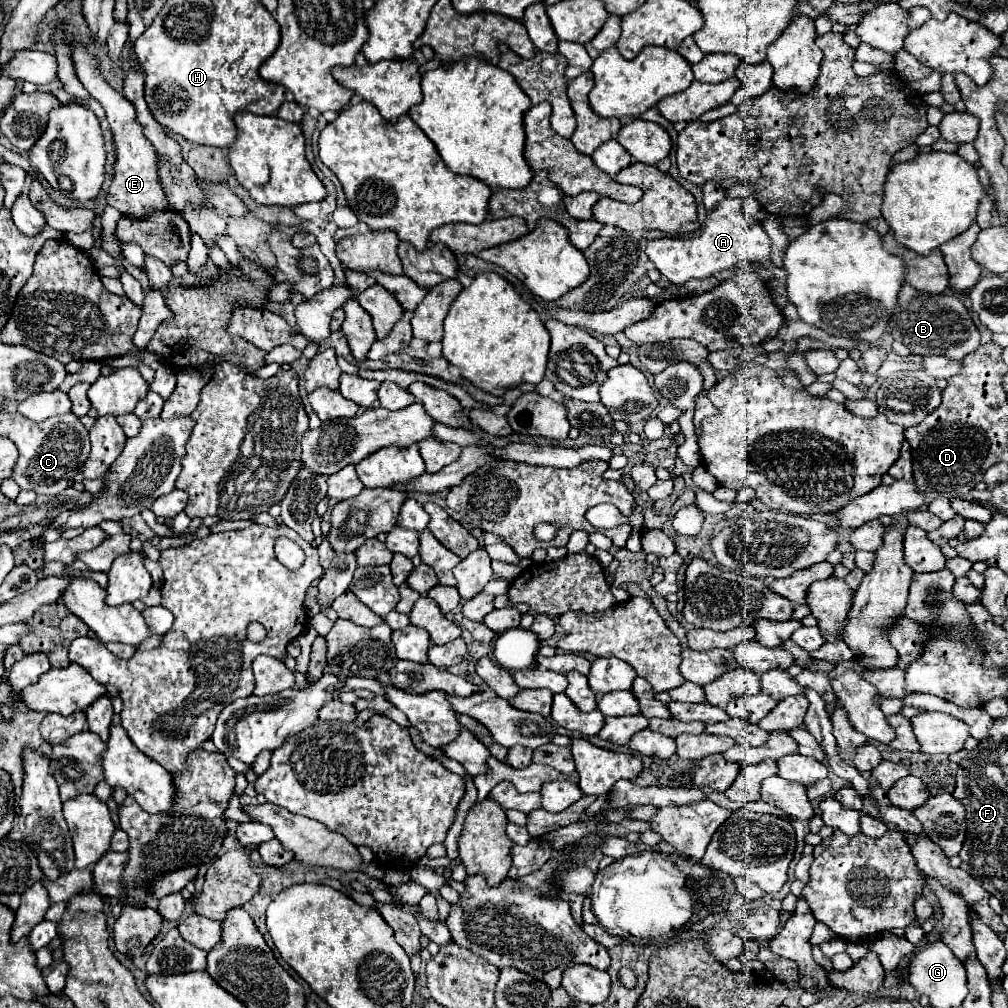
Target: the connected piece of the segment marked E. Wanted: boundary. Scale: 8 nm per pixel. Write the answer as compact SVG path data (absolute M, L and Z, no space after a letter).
M84 44L72 46L72 62L78 80L90 92L90 96L96 98L106 110L106 118L114 136L116 160L114 160L114 176L106 194L106 202L116 210L120 210L124 216L132 216L132 218L146 218L156 210L176 210L166 200L166 194L158 180L158 166L156 166L158 154L154 152L154 146L148 142L148 138L142 134L142 126L136 120L134 106L122 94L110 88L110 84L106 84L104 76L98 70L98 58L92 56Z

